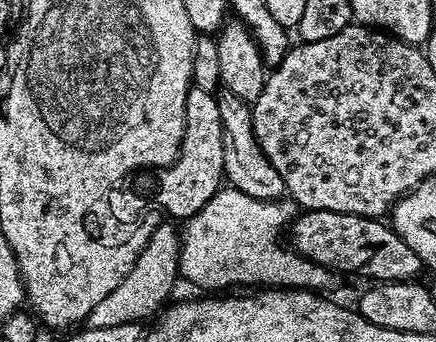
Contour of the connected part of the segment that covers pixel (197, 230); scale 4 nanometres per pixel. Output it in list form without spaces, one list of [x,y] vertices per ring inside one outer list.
[[[231,186],[221,187],[219,192],[198,210],[198,214],[188,217],[178,236],[180,245],[179,275],[184,276],[192,284],[204,288],[200,290],[228,290],[231,284],[252,284],[248,286],[279,286],[281,288],[307,288],[309,290],[328,290],[338,280],[337,273],[331,268],[315,264],[305,256],[280,248],[280,235],[285,235],[286,229],[294,219],[293,205],[284,204],[283,199],[259,200],[250,198],[250,194],[242,194],[242,190]]]

